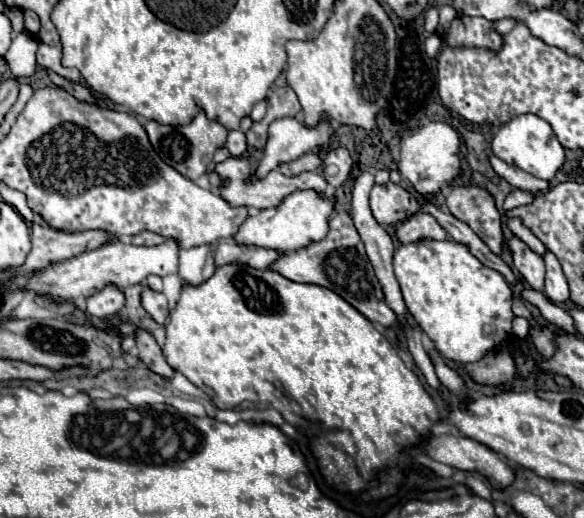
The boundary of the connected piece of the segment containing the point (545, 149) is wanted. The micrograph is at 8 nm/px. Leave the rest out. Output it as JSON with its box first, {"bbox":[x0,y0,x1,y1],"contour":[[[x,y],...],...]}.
{"bbox":[492,114,564,180],"contour":[[[520,114],[510,122],[502,124],[500,130],[492,136],[492,152],[506,164],[514,164],[528,174],[534,174],[542,180],[552,180],[554,174],[564,164],[564,148],[554,136],[550,124],[536,114]]]}

